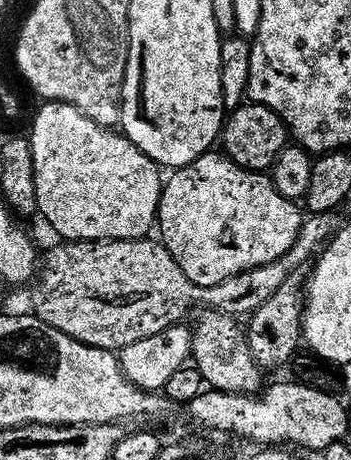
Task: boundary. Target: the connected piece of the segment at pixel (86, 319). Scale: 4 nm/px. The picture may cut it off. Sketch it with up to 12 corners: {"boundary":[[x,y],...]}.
{"boundary":[[334,226],[278,260],[196,286],[152,236],[65,241],[31,313],[119,352],[191,306],[251,316]]}

